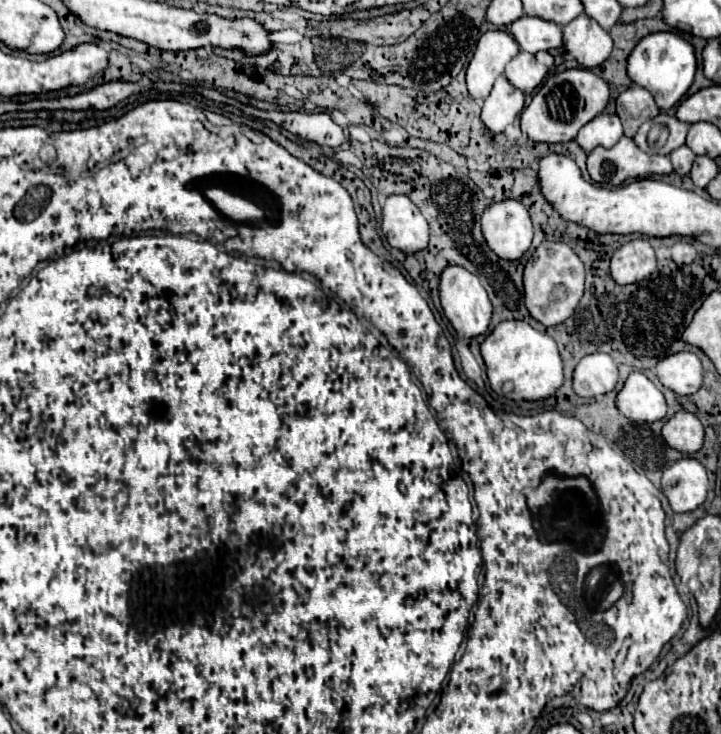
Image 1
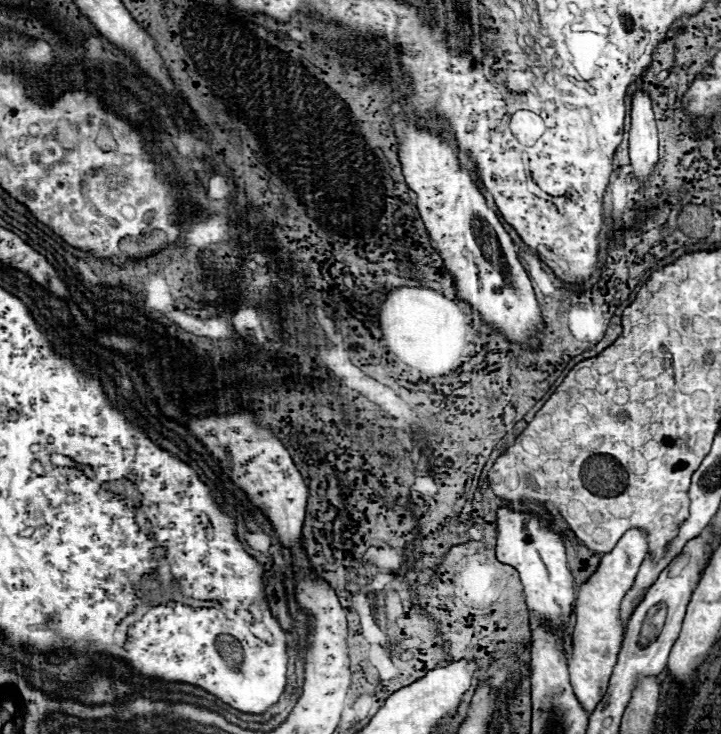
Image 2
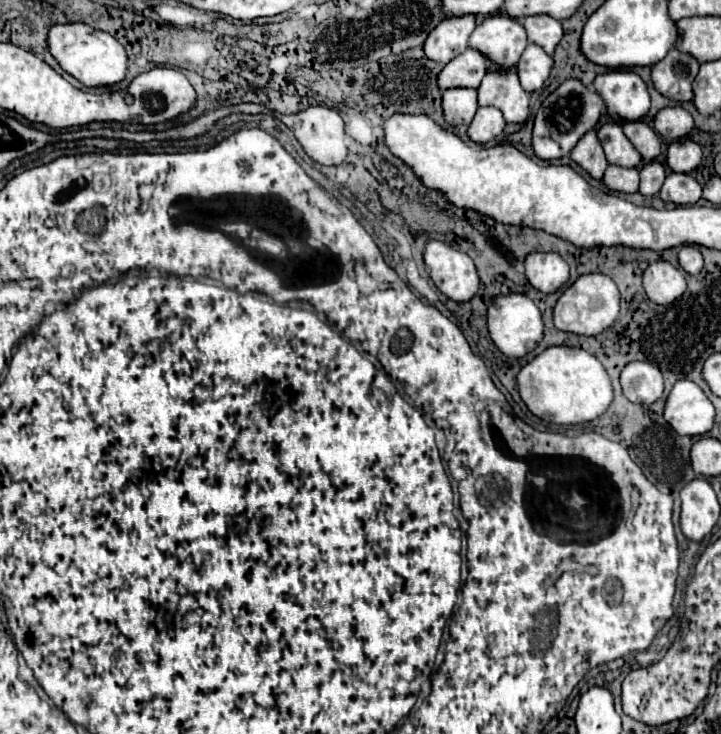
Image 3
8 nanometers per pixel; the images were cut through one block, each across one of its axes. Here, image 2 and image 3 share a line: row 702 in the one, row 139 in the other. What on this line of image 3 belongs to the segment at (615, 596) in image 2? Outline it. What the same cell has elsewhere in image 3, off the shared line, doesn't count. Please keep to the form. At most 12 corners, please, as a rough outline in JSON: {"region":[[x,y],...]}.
{"region":[[594,130],[580,138],[570,158],[596,180],[608,160]]}

